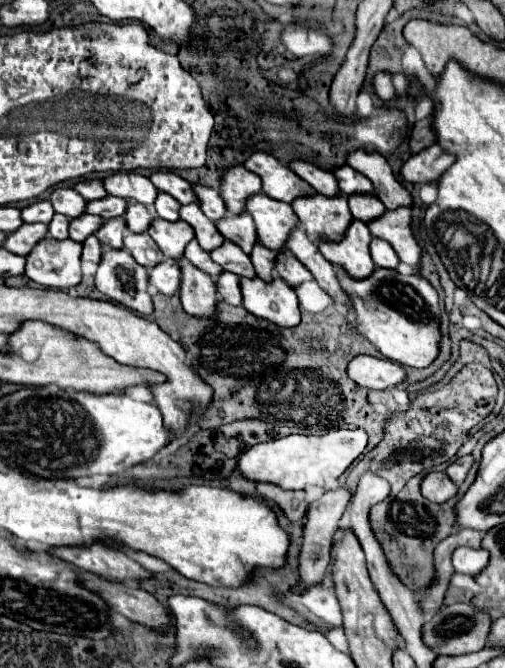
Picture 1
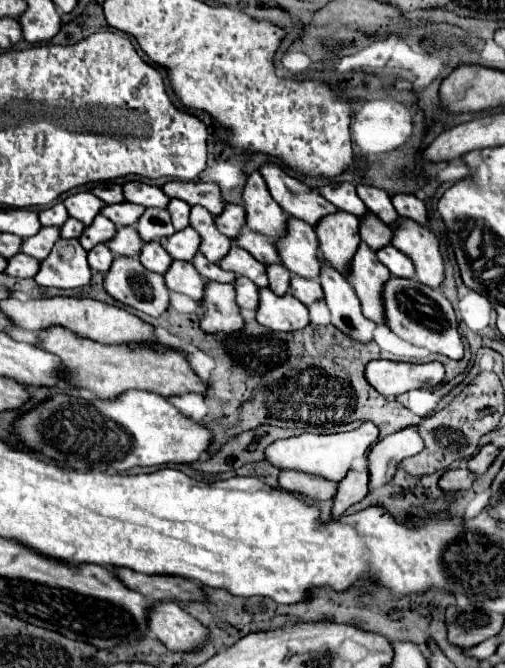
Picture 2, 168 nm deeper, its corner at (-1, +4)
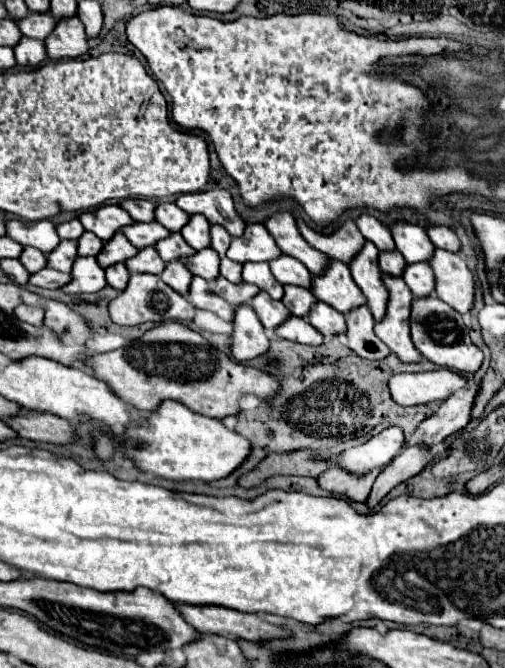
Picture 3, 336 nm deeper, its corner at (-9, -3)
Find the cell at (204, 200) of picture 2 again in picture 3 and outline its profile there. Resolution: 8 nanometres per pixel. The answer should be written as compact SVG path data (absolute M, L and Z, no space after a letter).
M206 189L196 193L186 193L176 199L176 205L190 215L204 215L210 225L222 225L232 237L240 237L244 233L244 221L238 217L234 209L232 195L226 189Z

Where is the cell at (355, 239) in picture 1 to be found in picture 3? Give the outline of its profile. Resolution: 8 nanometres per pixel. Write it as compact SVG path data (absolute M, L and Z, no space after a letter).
M384 275L384 285L390 291L388 311L384 321L376 323L374 331L388 345L388 349L402 359L402 363L418 363L422 361L422 353L410 339L410 303L414 295L398 277Z

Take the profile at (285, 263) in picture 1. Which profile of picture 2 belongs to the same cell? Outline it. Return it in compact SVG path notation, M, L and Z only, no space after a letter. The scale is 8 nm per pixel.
M292 276L290 278L290 294L296 296L302 304L312 304L322 298L322 288L320 288L318 280Z

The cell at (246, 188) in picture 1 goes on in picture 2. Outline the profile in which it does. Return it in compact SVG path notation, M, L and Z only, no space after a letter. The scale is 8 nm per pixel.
M252 172L248 176L242 200L246 208L246 226L250 230L266 234L270 238L284 234L286 216L270 196L264 178L258 172Z

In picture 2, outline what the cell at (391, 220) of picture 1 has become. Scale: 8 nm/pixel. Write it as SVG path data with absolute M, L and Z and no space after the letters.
M402 218L392 228L392 242L402 254L410 256L416 268L416 280L438 288L444 280L442 254L438 250L438 238L422 224Z

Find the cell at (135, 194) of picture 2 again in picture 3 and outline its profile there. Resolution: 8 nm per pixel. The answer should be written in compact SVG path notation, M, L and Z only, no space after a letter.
M160 203L156 207L156 221L162 223L172 233L182 231L182 227L188 223L188 219L190 219L190 215L186 215L186 211L178 209L178 205L174 205L174 203Z

